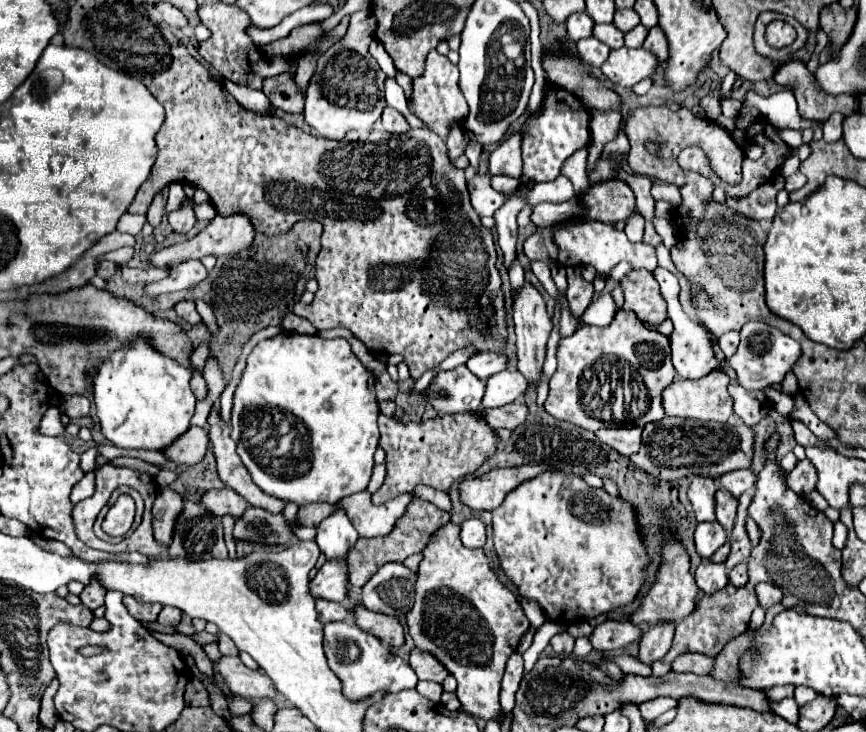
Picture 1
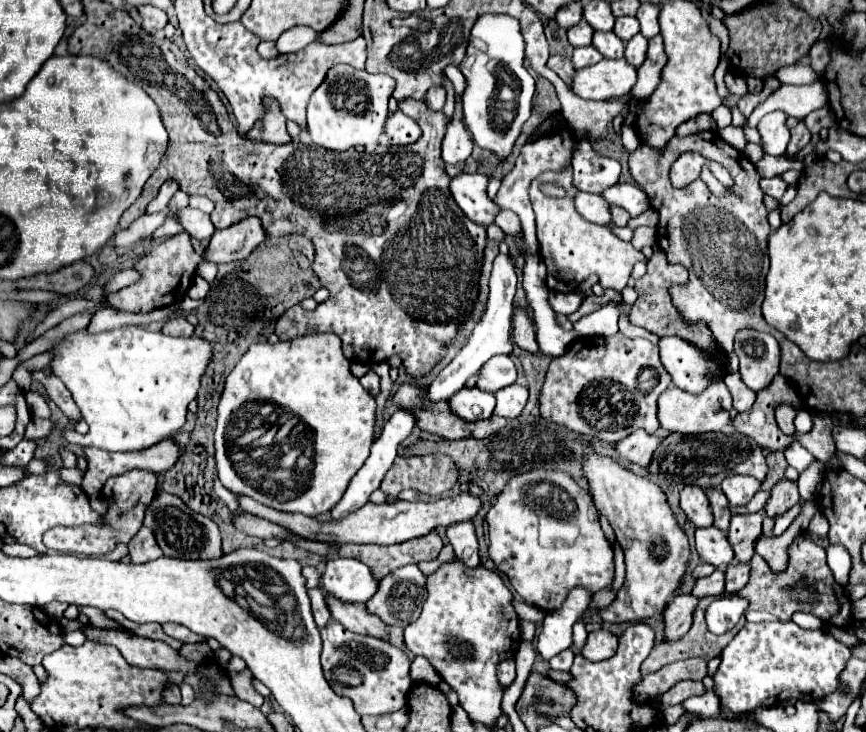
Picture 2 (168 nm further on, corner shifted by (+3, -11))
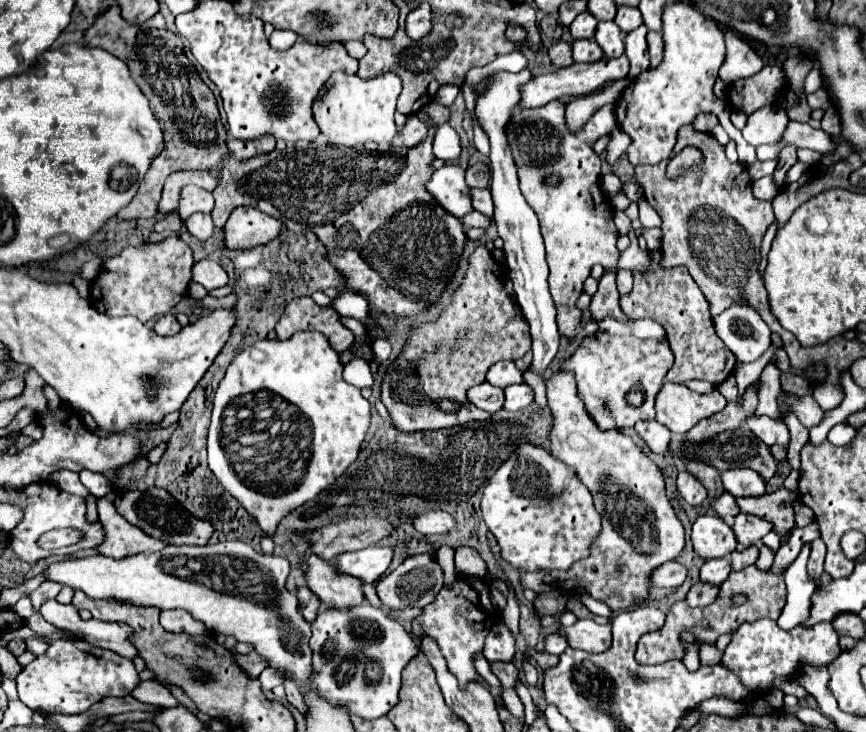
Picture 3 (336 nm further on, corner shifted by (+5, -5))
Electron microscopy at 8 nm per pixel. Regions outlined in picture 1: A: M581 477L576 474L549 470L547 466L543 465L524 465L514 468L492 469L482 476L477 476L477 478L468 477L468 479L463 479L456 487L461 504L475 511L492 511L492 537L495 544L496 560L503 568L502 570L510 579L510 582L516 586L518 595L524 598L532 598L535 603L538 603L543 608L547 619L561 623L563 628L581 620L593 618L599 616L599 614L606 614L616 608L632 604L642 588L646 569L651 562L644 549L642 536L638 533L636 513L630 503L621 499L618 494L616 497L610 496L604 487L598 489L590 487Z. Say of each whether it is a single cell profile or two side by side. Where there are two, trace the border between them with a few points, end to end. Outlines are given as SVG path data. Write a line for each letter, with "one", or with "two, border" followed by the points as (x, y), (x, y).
A: two, border (548, 470), (521, 481), (491, 510)

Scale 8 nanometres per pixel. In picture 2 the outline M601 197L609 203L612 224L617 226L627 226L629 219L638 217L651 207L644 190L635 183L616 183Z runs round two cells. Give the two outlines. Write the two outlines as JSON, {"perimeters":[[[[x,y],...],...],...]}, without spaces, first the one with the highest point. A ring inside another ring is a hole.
{"perimeters":[[[[619,182],[606,189],[602,196],[611,205],[624,207],[632,219],[650,209],[648,197],[638,184]]],[[[609,204],[609,210],[612,224],[616,224],[617,226],[627,226],[628,221],[631,219],[631,217],[628,211],[624,209],[624,207]]]]}

